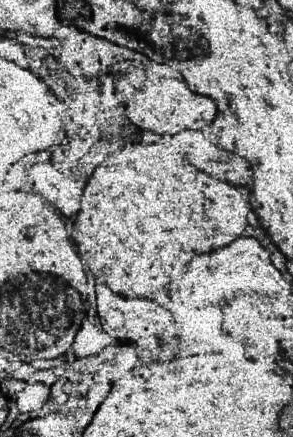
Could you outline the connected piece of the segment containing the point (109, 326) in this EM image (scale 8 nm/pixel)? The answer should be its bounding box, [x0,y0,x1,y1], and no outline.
[96,286,172,340]

